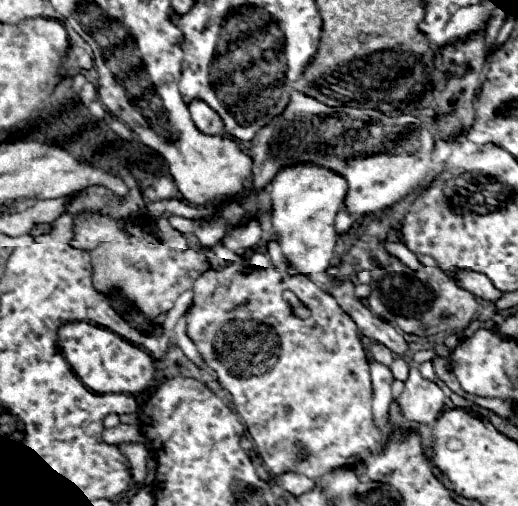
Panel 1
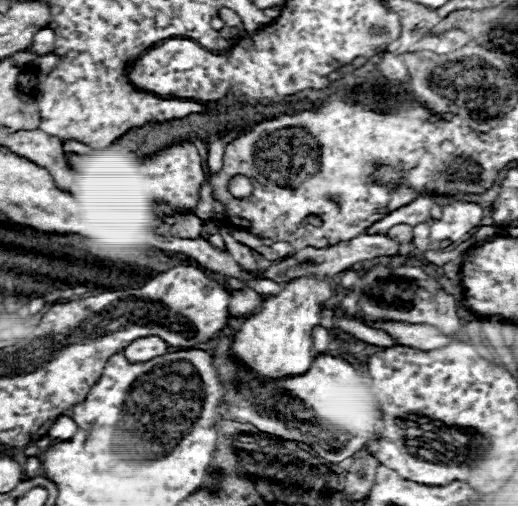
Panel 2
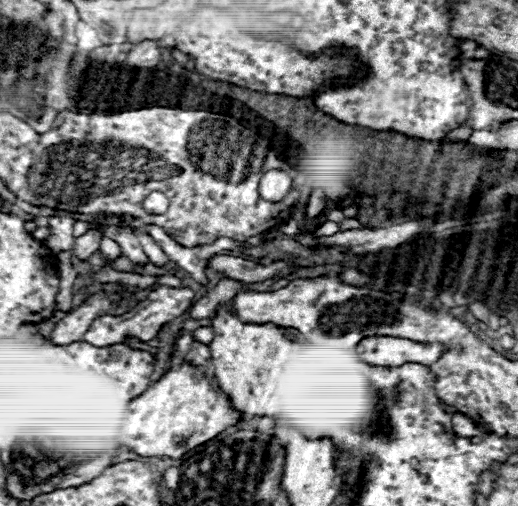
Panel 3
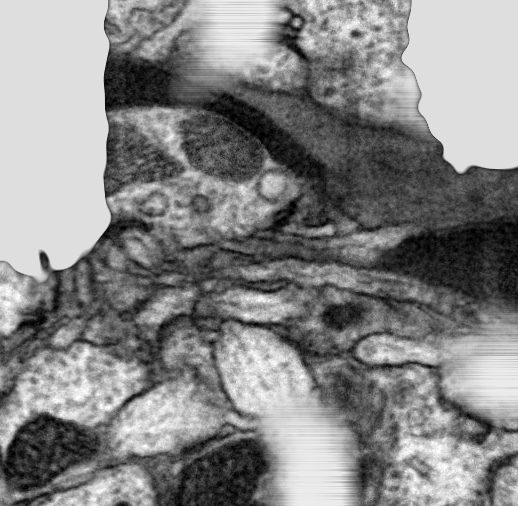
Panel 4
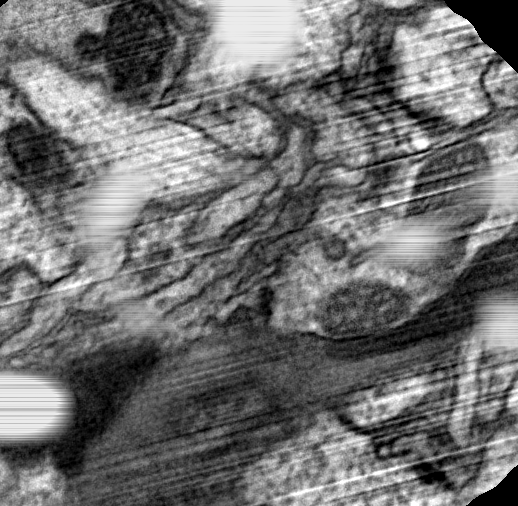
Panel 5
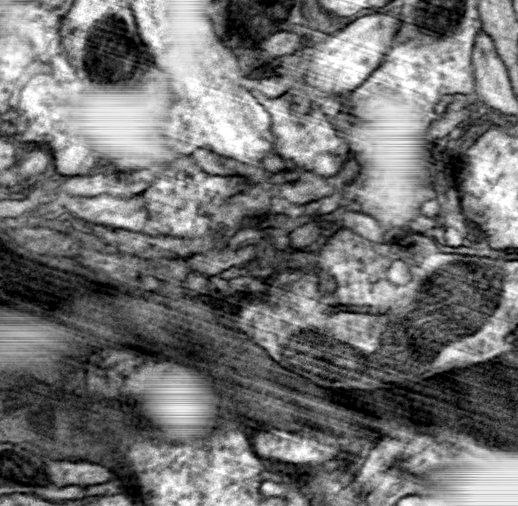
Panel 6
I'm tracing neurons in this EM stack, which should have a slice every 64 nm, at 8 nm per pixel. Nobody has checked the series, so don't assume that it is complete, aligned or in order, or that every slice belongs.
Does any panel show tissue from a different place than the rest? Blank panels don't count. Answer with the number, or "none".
none

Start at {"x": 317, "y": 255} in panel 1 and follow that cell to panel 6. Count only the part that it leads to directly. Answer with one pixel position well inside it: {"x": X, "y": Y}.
{"x": 211, "y": 110}

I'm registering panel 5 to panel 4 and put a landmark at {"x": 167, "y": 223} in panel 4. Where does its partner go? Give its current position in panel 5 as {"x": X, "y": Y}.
{"x": 348, "y": 215}

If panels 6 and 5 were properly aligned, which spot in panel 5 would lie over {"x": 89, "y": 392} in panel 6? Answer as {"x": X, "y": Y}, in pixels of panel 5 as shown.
{"x": 182, "y": 459}

